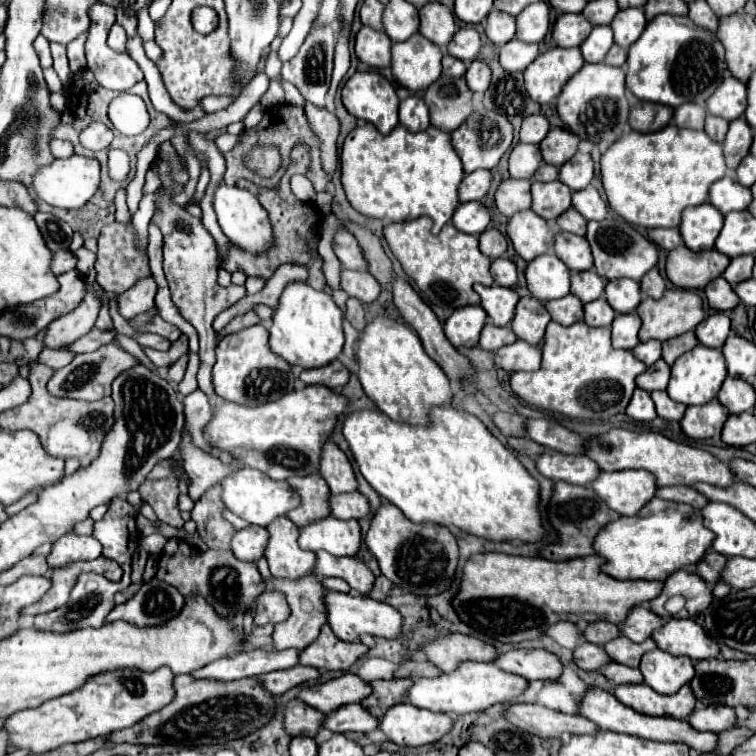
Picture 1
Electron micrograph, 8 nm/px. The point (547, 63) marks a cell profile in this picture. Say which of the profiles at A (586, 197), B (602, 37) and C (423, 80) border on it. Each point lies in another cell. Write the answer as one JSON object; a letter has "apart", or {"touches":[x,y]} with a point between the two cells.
{"A":"apart","B":{"touches":[582,55]},"C":"apart"}

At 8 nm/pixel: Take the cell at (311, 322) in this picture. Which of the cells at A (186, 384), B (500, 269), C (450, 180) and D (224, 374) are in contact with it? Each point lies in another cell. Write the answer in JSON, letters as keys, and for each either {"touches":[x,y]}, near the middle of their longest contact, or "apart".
{"A":"apart","B":"apart","C":"apart","D":{"touches":[273,351]}}

